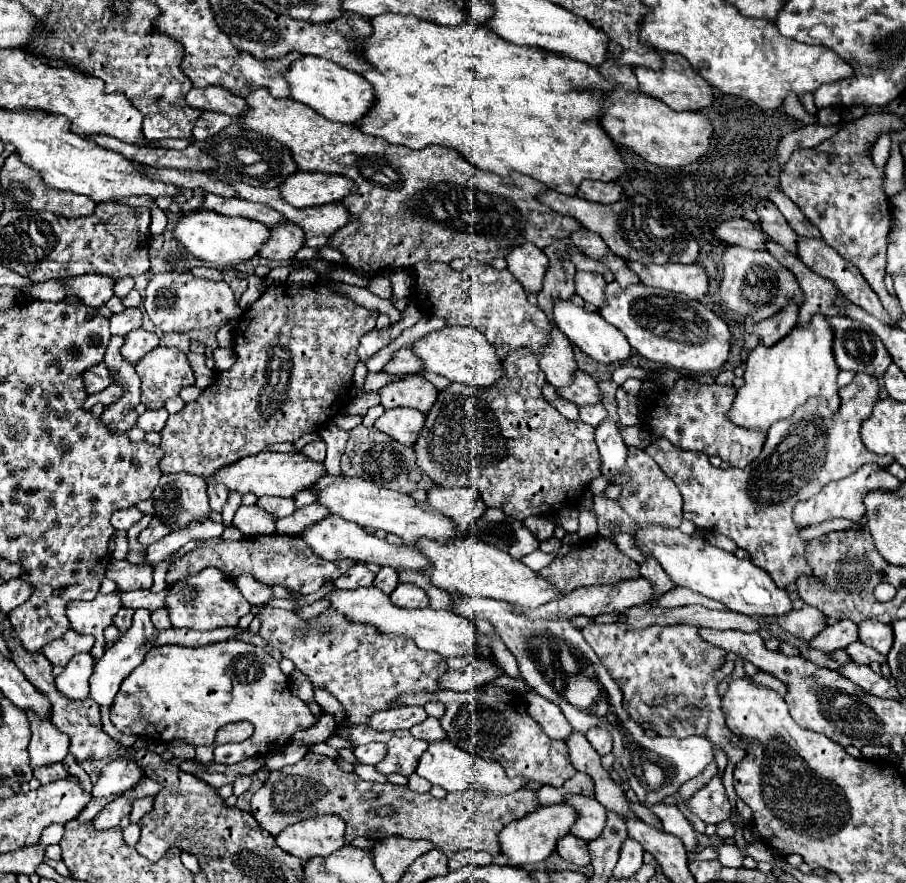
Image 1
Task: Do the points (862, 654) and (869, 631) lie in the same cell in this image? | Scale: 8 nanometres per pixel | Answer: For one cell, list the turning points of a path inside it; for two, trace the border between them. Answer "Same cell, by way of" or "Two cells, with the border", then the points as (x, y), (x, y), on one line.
Two cells, with the border (859, 641), (866, 644), (866, 646), (871, 646), (872, 648), (875, 648), (878, 652), (880, 652), (880, 654), (887, 655)

